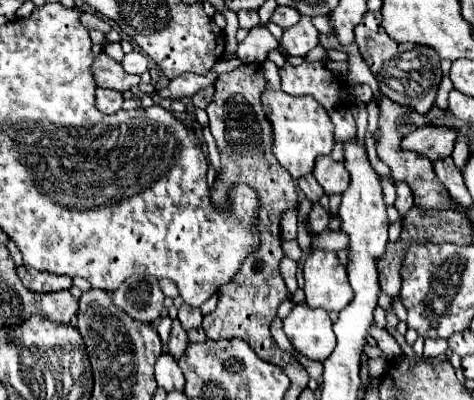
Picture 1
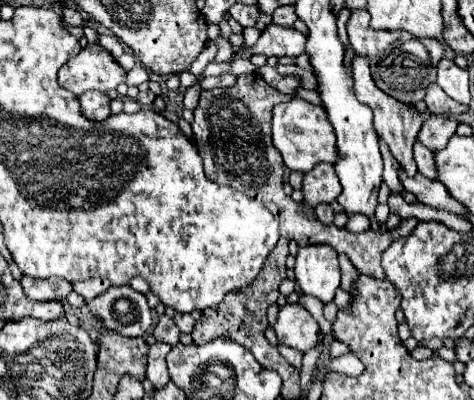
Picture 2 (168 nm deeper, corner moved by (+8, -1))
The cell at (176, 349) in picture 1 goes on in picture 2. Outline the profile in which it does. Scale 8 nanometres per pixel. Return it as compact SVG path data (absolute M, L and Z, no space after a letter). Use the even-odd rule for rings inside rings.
M160 316L158 318L158 324L154 326L154 338L158 340L158 342L166 342L166 344L170 344L170 346L174 346L176 342L178 342L178 336L180 336L180 330L176 328L176 324L174 324L174 320L170 318L170 316Z

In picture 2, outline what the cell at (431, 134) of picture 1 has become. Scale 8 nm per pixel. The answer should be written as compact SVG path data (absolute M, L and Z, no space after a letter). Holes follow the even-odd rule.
M430 116L428 120L424 120L422 130L418 132L418 142L430 148L432 152L438 152L448 144L450 136L456 134L456 126L458 126L456 118Z

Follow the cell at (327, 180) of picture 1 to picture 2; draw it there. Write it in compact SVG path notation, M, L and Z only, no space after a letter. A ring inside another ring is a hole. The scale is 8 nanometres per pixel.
M320 162L312 172L304 176L304 198L310 206L318 206L322 202L334 202L336 196L340 194L342 186L338 182L338 176L334 172L332 164Z

